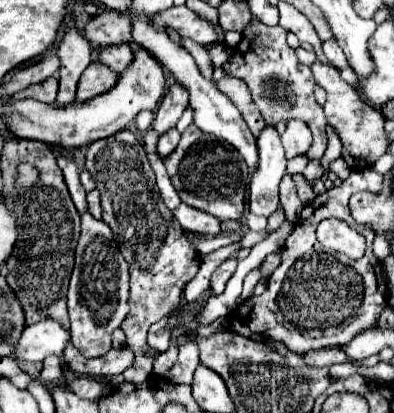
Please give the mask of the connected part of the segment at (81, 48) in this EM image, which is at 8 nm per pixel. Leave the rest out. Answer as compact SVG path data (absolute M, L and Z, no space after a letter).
M72 29L66 33L56 55L60 57L60 91L58 91L56 103L68 105L68 103L74 103L80 75L92 61L90 45L76 29Z

